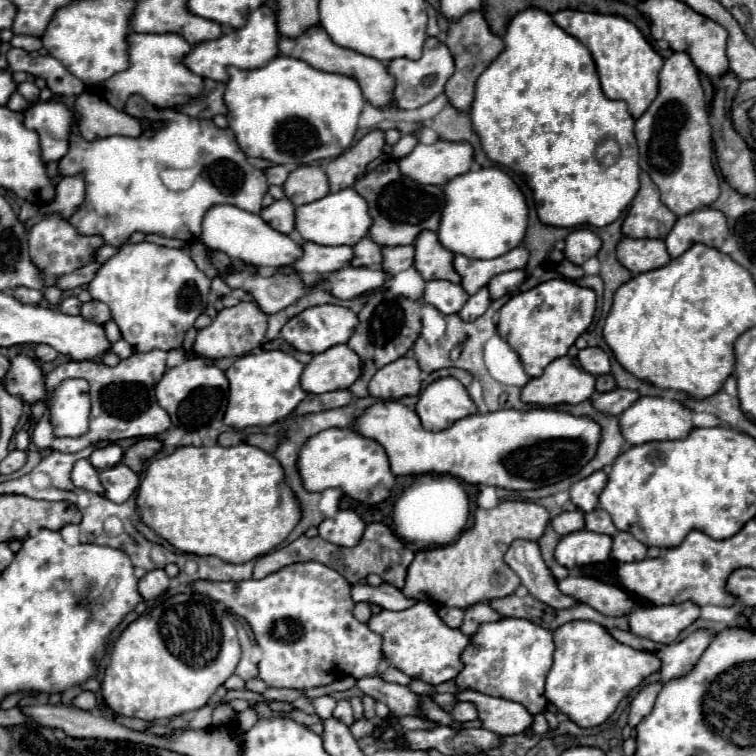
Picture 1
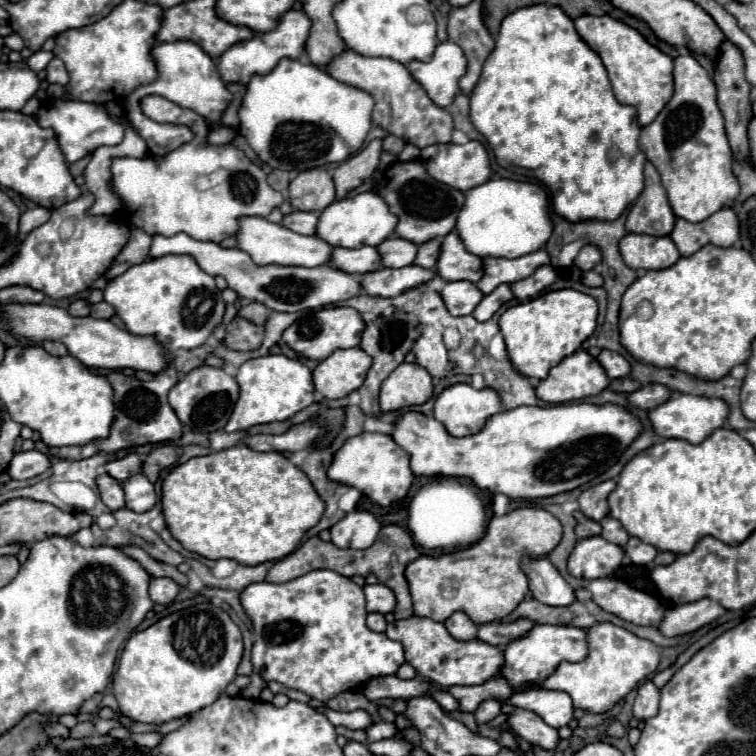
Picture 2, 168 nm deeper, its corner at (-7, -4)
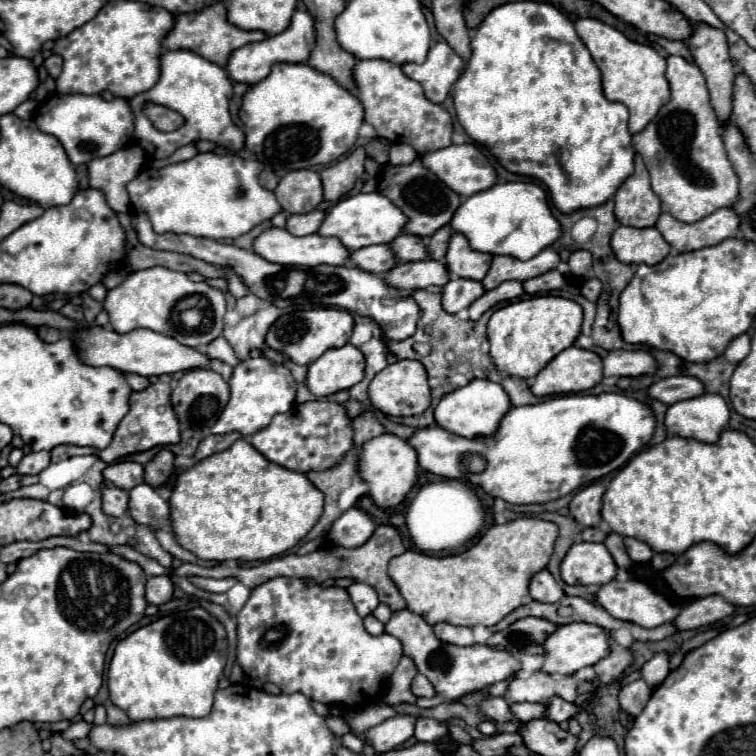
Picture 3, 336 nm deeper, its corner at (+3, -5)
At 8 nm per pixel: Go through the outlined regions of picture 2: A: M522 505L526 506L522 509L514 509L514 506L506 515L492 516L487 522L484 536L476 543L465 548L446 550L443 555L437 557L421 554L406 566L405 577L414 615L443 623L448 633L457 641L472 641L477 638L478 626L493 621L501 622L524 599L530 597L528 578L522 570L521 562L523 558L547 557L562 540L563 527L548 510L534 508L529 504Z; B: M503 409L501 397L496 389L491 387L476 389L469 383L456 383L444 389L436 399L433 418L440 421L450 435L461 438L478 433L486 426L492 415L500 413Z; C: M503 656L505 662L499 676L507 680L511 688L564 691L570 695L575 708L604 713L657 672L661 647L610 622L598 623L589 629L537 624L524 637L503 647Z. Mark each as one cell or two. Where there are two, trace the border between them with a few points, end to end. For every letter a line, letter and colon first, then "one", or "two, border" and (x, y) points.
A: two, border (443, 623), (454, 612), (460, 611), (477, 626)
B: one
C: two, border (587, 629), (587, 654), (577, 662), (564, 660), (538, 687)

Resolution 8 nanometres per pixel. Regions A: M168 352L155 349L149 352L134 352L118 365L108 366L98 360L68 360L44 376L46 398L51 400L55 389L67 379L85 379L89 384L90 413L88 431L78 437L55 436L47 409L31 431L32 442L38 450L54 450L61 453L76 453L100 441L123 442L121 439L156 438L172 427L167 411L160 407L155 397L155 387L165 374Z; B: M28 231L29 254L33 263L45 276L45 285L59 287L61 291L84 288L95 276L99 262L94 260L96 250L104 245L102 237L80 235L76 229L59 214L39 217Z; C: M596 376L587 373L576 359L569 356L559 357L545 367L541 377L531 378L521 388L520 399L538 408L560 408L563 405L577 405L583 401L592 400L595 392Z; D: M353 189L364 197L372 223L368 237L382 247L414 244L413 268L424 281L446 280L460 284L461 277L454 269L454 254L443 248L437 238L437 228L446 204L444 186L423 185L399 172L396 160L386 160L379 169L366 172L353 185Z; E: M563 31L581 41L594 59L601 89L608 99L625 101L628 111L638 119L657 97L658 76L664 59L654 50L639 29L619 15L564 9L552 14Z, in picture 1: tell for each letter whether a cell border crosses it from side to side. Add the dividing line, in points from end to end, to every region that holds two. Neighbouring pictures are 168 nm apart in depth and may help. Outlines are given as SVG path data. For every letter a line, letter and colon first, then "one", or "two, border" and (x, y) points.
A: one
B: two, border (93, 260), (60, 275), (53, 282), (54, 284)
C: one
D: two, border (436, 232), (424, 229), (414, 238), (414, 243)
E: one

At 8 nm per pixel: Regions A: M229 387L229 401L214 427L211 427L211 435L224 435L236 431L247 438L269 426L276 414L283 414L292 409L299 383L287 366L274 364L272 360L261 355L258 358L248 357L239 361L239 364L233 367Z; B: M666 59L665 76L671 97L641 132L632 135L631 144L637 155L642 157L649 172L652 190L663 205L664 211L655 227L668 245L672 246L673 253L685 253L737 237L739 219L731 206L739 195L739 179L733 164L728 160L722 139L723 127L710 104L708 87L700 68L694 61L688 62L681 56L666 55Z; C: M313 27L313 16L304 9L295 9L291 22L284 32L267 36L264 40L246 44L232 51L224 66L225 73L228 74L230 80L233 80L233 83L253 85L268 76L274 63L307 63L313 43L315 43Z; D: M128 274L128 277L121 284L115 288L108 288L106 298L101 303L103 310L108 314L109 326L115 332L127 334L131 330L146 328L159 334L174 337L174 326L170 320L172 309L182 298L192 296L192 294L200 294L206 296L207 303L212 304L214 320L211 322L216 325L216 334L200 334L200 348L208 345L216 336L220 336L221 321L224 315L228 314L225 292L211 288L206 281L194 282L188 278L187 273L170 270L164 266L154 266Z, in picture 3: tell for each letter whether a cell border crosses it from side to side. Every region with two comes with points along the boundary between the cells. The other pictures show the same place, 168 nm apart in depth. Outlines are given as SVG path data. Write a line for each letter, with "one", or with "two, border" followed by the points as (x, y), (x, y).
A: one
B: two, border (730, 207), (720, 207), (689, 223), (677, 219), (664, 210)
C: one
D: one

